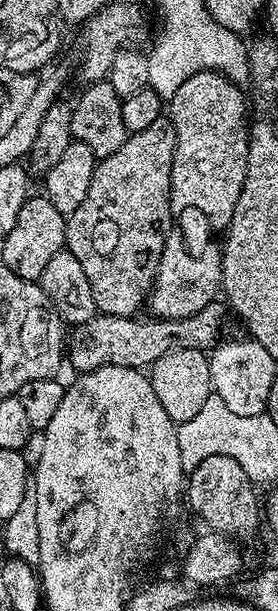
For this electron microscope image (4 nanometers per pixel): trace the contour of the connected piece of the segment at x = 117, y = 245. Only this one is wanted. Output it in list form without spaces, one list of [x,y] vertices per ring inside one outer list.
[[[167,115],[154,119],[143,131],[131,134],[114,155],[97,160],[94,179],[90,179],[90,191],[86,191],[82,207],[67,214],[66,248],[82,263],[100,313],[136,317],[139,309],[145,308],[156,283],[164,244],[174,229],[170,175],[175,142],[174,123]]]

